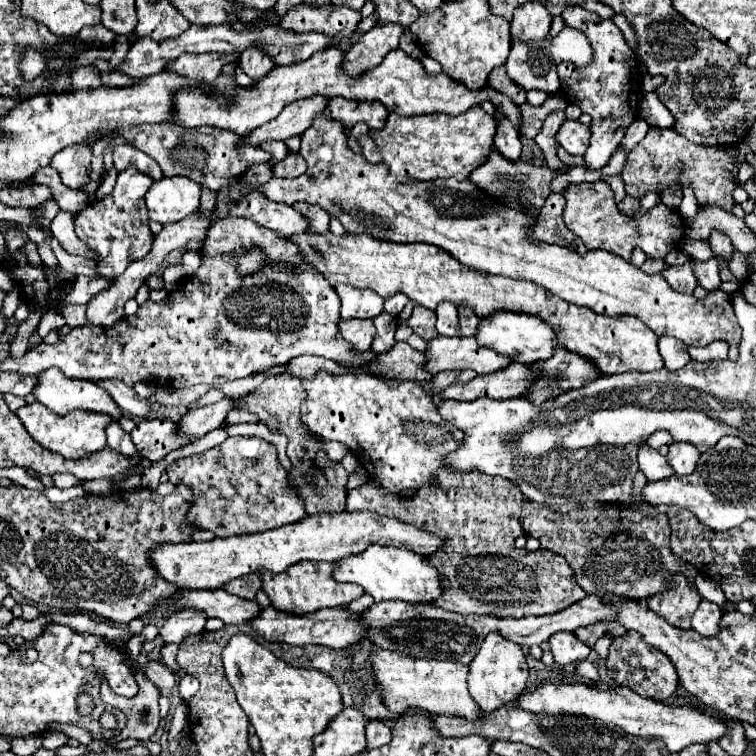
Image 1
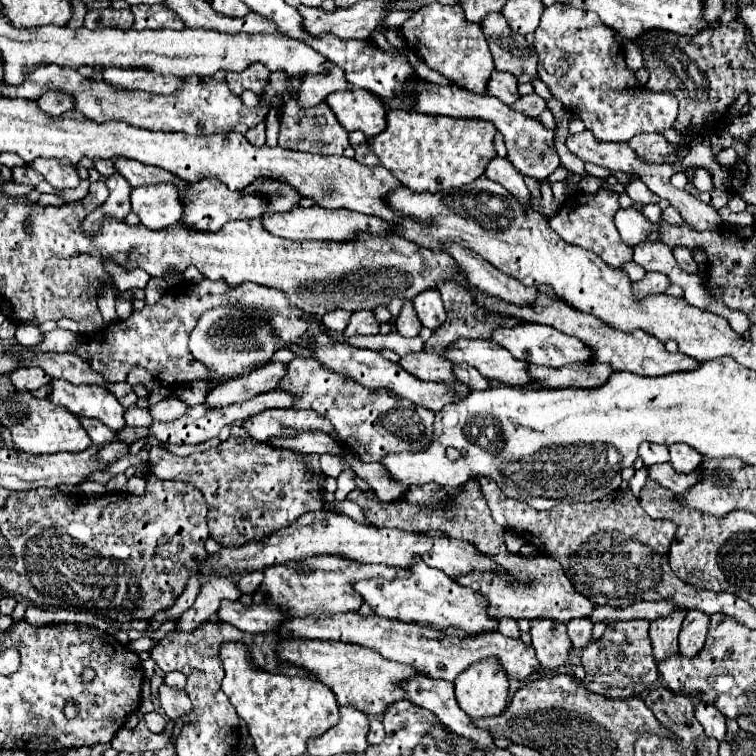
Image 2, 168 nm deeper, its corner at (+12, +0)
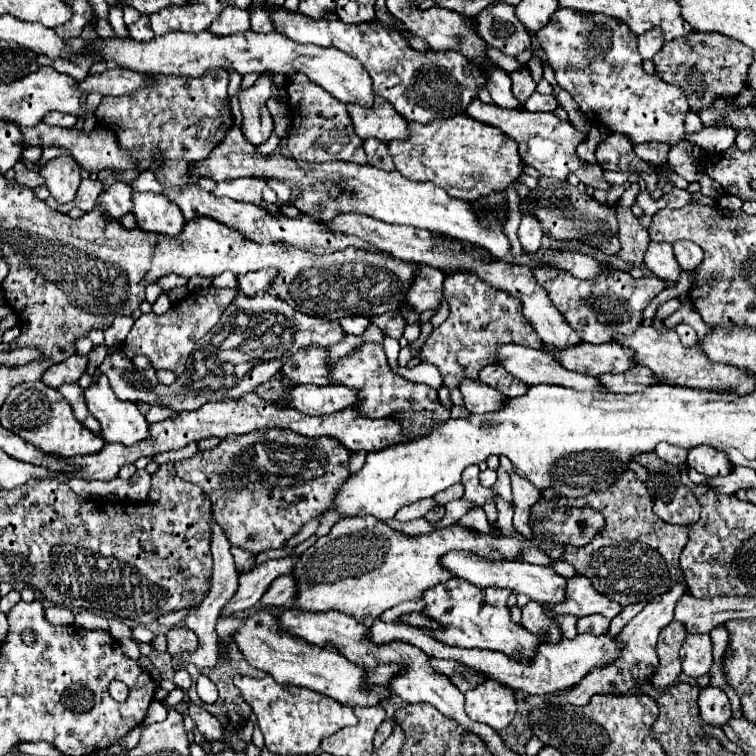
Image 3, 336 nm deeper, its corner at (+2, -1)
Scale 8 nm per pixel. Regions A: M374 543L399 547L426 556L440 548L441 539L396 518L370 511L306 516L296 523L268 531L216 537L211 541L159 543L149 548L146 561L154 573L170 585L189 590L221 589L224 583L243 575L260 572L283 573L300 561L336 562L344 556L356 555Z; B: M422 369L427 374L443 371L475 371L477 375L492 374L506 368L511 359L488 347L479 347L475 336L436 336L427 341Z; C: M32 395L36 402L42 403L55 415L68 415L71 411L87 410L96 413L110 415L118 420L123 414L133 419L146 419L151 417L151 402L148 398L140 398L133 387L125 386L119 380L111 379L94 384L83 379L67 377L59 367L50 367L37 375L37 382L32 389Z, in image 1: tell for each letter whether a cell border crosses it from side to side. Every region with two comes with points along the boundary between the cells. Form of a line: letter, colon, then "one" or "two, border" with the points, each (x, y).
A: one
B: one
C: two, border (96, 384), (109, 394), (123, 413)

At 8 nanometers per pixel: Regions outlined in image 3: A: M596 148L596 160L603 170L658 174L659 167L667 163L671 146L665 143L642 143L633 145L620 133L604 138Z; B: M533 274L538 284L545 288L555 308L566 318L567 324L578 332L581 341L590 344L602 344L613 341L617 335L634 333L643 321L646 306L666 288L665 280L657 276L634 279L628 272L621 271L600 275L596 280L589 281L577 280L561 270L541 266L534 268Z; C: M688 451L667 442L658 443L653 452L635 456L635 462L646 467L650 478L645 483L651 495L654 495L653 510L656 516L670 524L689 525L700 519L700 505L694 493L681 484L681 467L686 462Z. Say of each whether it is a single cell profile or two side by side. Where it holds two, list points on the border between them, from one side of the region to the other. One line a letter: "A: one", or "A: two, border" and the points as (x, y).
A: two, border (633, 145), (632, 149), (636, 155), (654, 163), (658, 167)
B: one
C: two, border (653, 451), (668, 464), (680, 467)

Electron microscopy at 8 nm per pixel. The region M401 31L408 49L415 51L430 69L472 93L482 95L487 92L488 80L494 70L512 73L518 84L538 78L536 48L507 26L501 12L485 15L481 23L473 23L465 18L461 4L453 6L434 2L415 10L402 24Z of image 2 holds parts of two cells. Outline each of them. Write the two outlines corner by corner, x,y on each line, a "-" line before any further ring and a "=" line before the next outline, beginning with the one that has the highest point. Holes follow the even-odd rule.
434,2
415,10
401,26
409,50
415,51
426,65
478,95
487,92
488,80
495,70
495,64
479,23
465,18
461,4
446,5
=
503,13
485,15
479,24
488,42
495,70
512,73
518,84
538,78
536,48
530,46
524,36
507,26

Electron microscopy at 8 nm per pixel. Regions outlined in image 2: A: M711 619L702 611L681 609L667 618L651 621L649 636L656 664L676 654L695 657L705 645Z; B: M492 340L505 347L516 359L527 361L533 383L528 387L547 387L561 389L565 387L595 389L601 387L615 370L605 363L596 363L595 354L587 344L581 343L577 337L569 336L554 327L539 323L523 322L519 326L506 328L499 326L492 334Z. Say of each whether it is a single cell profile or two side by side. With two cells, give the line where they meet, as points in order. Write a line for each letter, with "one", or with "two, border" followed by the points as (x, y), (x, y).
A: two, border (687, 610), (677, 636), (679, 653)
B: two, border (593, 361), (568, 363), (555, 367), (530, 364)

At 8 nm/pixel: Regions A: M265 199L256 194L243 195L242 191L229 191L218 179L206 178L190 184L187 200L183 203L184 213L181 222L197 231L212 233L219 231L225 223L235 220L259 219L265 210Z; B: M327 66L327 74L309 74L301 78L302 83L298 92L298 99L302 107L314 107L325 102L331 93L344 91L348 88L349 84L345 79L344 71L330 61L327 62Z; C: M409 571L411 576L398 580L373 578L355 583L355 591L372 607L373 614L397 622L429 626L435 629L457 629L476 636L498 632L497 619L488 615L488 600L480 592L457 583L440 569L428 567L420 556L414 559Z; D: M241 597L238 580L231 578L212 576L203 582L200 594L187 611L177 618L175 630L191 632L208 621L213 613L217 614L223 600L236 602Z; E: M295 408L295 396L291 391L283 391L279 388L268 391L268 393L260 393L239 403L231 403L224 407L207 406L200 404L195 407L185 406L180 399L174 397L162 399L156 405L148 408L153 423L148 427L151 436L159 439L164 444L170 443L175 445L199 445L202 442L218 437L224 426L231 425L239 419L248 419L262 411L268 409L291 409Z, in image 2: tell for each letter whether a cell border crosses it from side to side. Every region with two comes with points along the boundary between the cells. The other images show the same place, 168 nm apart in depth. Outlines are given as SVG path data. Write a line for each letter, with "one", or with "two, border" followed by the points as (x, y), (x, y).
A: one
B: one
C: one
D: one
E: two, border (189, 408), (174, 420), (154, 421)

